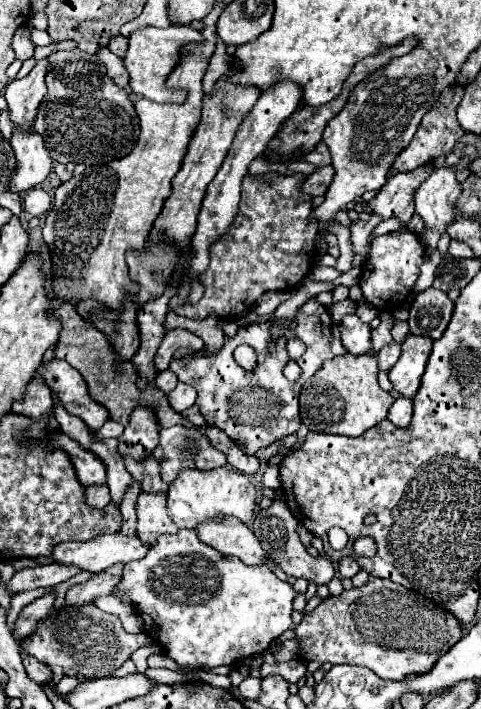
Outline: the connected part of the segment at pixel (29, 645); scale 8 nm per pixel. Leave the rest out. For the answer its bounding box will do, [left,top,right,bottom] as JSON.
[23,605,155,683]

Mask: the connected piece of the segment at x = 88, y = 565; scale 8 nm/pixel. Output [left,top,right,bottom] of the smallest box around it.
[53,533,149,571]

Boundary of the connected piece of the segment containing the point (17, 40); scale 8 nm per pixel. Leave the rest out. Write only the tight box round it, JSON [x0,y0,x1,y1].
[13,23,35,61]

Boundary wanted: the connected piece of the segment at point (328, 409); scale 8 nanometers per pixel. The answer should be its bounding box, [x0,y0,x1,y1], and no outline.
[301,355,395,435]

